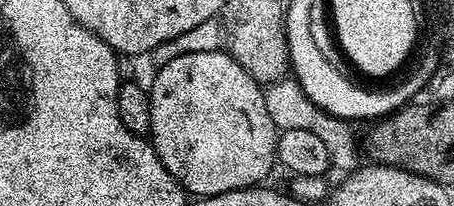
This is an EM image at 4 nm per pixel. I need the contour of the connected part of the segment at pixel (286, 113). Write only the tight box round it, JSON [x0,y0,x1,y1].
[264,76,359,172]

